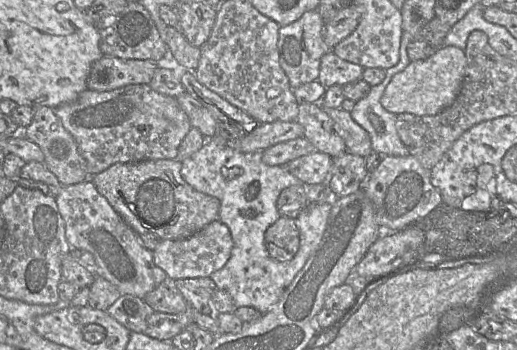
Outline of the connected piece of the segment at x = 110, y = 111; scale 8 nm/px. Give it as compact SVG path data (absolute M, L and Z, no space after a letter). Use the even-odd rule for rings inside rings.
M132 84L110 91L85 89L76 100L52 109L73 136L91 176L115 163L175 159L180 143L191 129L189 118L176 98L154 91L149 84Z

